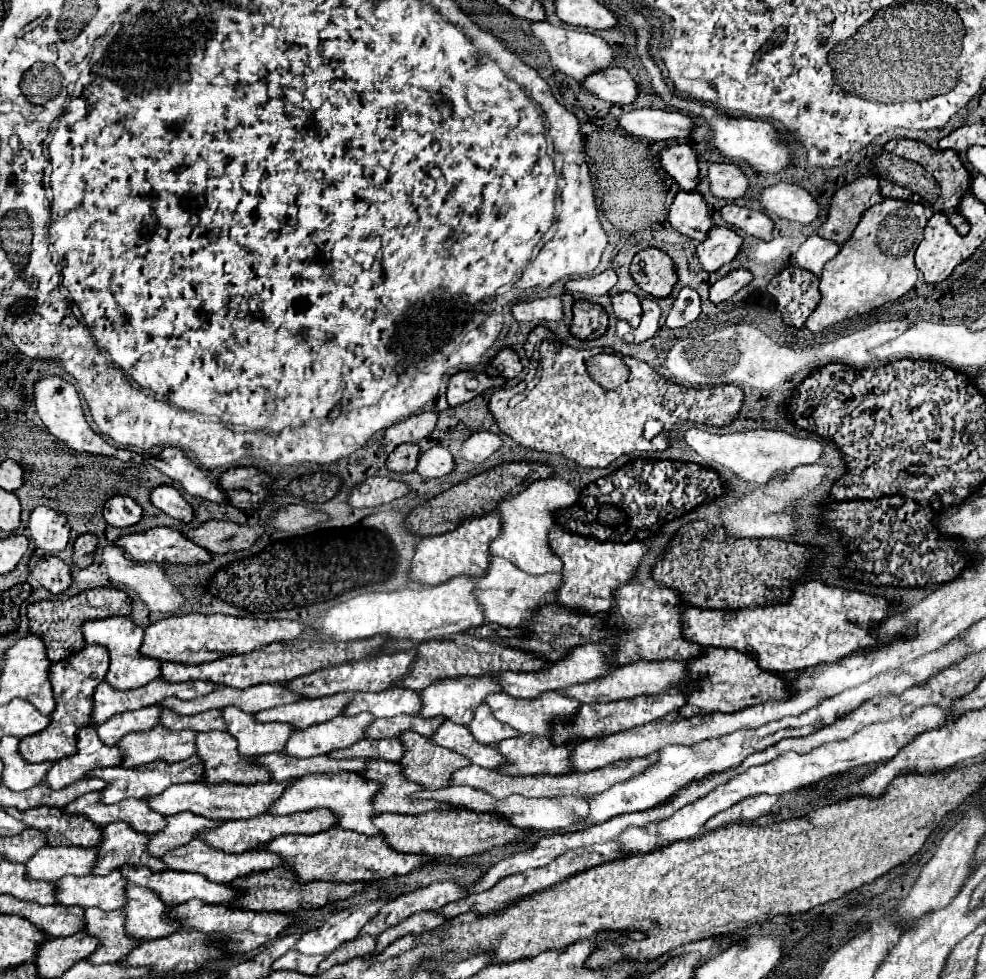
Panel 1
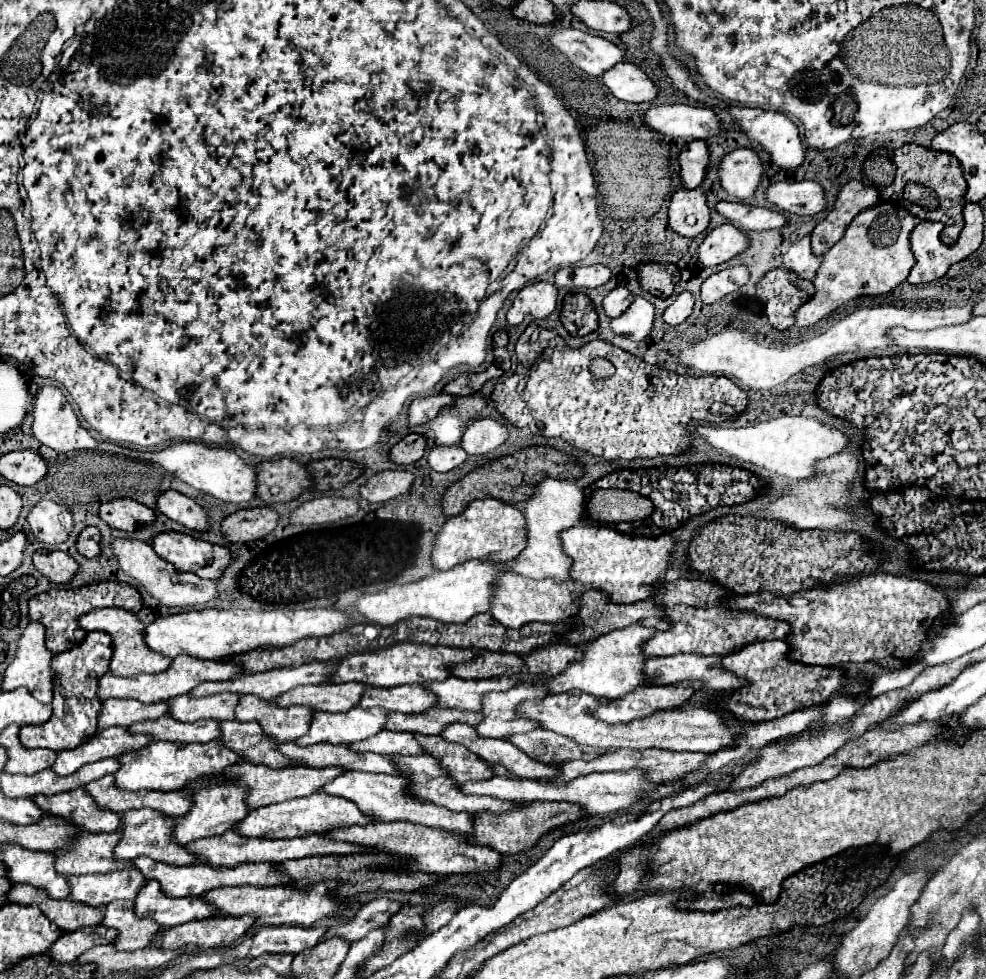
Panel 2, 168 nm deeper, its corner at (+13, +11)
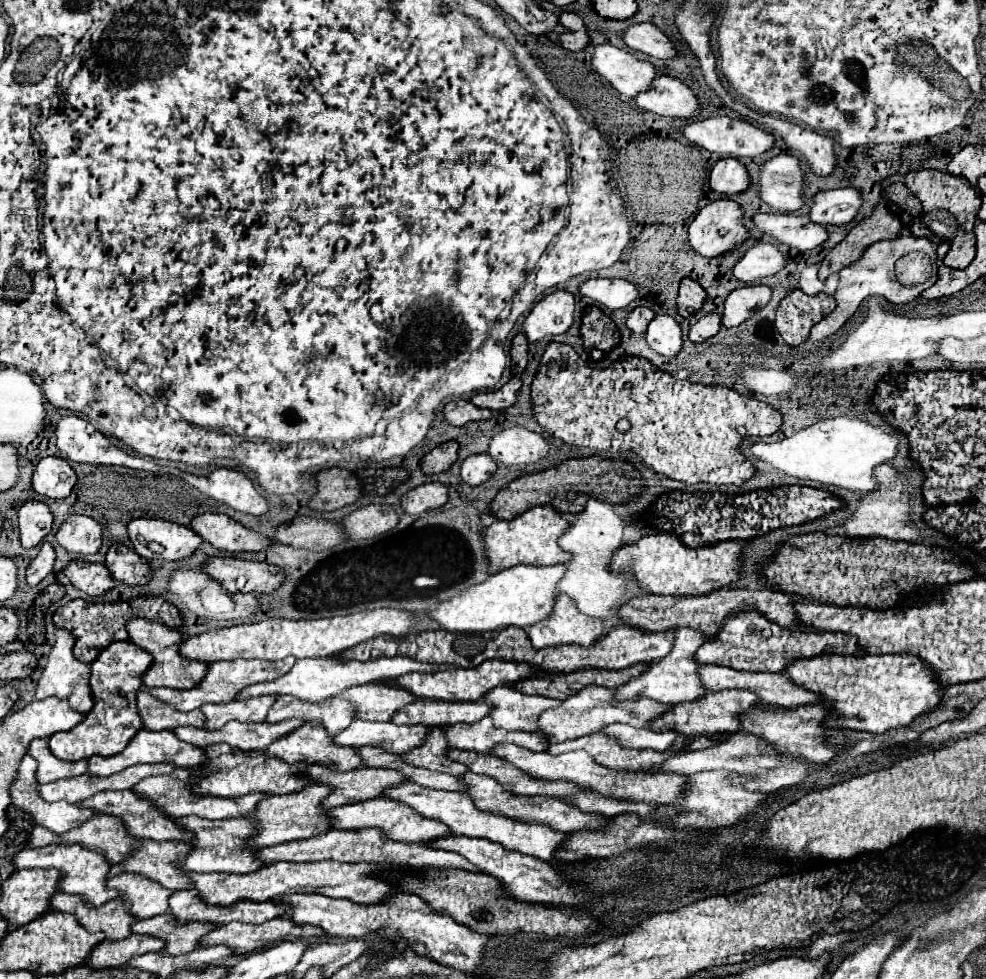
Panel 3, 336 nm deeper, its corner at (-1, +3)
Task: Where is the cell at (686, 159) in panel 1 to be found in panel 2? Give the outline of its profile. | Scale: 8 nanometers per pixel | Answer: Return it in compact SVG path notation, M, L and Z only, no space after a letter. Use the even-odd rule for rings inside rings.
M692 141L680 153L680 173L686 189L696 189L706 177L708 171L708 145L706 141Z

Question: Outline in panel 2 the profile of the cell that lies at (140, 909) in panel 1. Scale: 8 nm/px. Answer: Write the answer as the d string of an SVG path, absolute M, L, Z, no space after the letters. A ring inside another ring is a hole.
M148 881L136 897L136 913L154 919L162 927L174 927L194 919L218 915L218 909L210 901L204 901L200 897L184 897L184 899L166 897L160 891L160 883Z

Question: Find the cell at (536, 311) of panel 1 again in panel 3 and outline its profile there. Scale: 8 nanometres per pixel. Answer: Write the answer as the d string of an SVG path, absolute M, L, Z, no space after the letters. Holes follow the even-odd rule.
M554 291L540 299L524 319L524 333L528 341L540 341L546 335L560 335L572 325L574 295L568 291Z

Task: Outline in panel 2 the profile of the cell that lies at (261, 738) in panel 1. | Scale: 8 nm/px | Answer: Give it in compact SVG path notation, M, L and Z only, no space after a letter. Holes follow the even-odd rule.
M242 695L236 707L238 721L258 721L268 737L278 743L288 743L308 733L314 709L304 705L280 707L272 701L256 699L256 695Z

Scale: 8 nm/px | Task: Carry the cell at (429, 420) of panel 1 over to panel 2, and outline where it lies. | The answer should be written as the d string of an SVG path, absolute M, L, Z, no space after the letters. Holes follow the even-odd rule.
M438 393L438 395L430 395L430 397L420 397L414 399L410 409L408 409L408 423L410 425L420 425L426 423L430 419L434 419L438 415L438 411L446 405L450 405L454 401L452 395L446 393Z

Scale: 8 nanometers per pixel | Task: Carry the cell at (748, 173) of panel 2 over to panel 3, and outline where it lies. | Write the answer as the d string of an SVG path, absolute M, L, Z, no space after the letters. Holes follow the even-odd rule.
M780 153L760 165L760 199L778 213L802 207L802 169L796 157Z

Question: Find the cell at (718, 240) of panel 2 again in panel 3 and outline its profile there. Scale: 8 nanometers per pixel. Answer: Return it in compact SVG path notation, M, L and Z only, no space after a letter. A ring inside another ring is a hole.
M758 241L738 259L738 263L732 267L732 275L744 283L752 283L756 279L776 275L782 267L784 267L782 253L772 243Z

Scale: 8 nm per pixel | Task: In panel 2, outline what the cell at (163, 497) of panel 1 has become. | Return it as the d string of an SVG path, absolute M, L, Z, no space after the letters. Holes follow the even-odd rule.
M166 491L158 497L158 509L166 517L170 517L176 523L182 523L190 531L206 533L210 531L210 517L208 513L190 497L178 493L178 491Z

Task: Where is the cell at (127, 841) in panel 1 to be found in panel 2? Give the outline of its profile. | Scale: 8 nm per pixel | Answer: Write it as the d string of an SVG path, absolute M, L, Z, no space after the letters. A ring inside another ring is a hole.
M138 809L138 811L126 811L122 815L122 839L114 849L114 857L116 859L126 859L132 861L136 857L150 857L154 861L160 863L168 863L168 865L188 865L188 863L198 863L196 855L192 855L184 845L178 845L172 839L174 827L180 819L176 817L168 817L164 813L156 813L154 809Z

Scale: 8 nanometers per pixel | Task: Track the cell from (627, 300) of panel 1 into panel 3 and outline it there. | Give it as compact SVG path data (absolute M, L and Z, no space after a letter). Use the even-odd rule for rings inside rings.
M636 307L628 313L628 319L626 319L626 327L634 333L644 333L650 319L654 317L654 311L648 309L648 307Z

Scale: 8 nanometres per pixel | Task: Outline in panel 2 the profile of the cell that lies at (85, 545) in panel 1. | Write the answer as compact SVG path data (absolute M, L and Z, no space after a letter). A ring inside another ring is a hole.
M86 527L78 537L78 553L84 557L98 557L100 555L100 531L96 527Z

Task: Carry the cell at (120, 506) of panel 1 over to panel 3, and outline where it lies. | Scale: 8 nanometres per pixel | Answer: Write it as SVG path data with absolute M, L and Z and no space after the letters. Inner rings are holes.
M132 519L128 523L128 537L134 551L148 561L178 561L192 555L202 539L184 525L164 519Z

